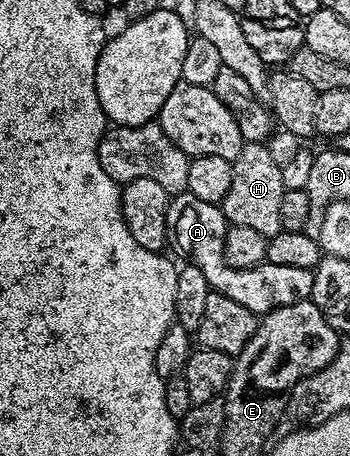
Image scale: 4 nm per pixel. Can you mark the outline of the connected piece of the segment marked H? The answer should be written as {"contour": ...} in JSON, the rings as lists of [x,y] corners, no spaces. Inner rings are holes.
{"contour":[[[246,143],[239,155],[232,160],[234,176],[230,179],[230,191],[222,203],[224,217],[229,226],[251,227],[263,237],[273,237],[282,232],[282,183],[281,162],[264,143]]]}

